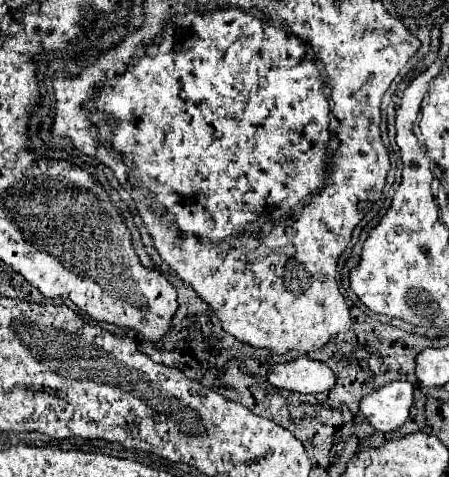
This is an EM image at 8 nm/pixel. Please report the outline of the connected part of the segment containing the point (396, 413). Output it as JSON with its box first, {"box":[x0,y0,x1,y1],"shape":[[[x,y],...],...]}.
{"box":[361,382,413,432],"shape":[[[389,382],[381,390],[361,400],[361,412],[367,416],[373,428],[381,432],[393,432],[409,418],[413,404],[411,382]]]}

